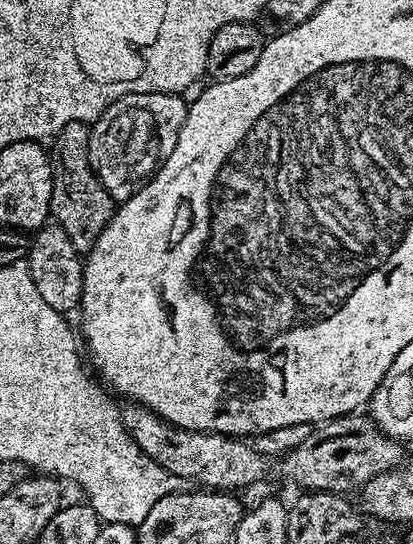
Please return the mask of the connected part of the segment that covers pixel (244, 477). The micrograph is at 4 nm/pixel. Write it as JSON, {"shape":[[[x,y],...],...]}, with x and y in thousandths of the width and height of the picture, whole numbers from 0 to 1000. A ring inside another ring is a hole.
{"shape":[[[305,739],[291,750],[288,768],[303,792],[337,818],[341,831],[366,847],[395,855],[419,873],[431,873],[441,884],[470,881],[470,890],[496,899],[523,899],[547,906],[571,904],[622,888],[630,881],[651,881],[654,838],[630,836],[613,824],[610,813],[584,803],[533,800],[518,792],[455,792],[387,770],[366,752],[339,741]]]}

